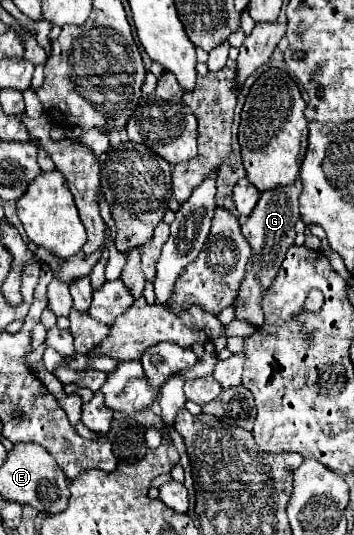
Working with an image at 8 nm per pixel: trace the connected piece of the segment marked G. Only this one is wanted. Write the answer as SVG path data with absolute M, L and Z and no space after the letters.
M301 180L285 186L285 188L273 188L273 192L263 192L257 208L253 208L251 216L245 218L241 224L241 230L245 232L245 238L251 244L251 260L247 264L245 280L241 282L239 294L237 294L237 318L249 320L255 326L263 324L263 310L261 310L261 298L265 290L271 286L273 278L277 276L281 262L285 260L285 252L295 242L295 222L299 220L299 194L301 194Z

